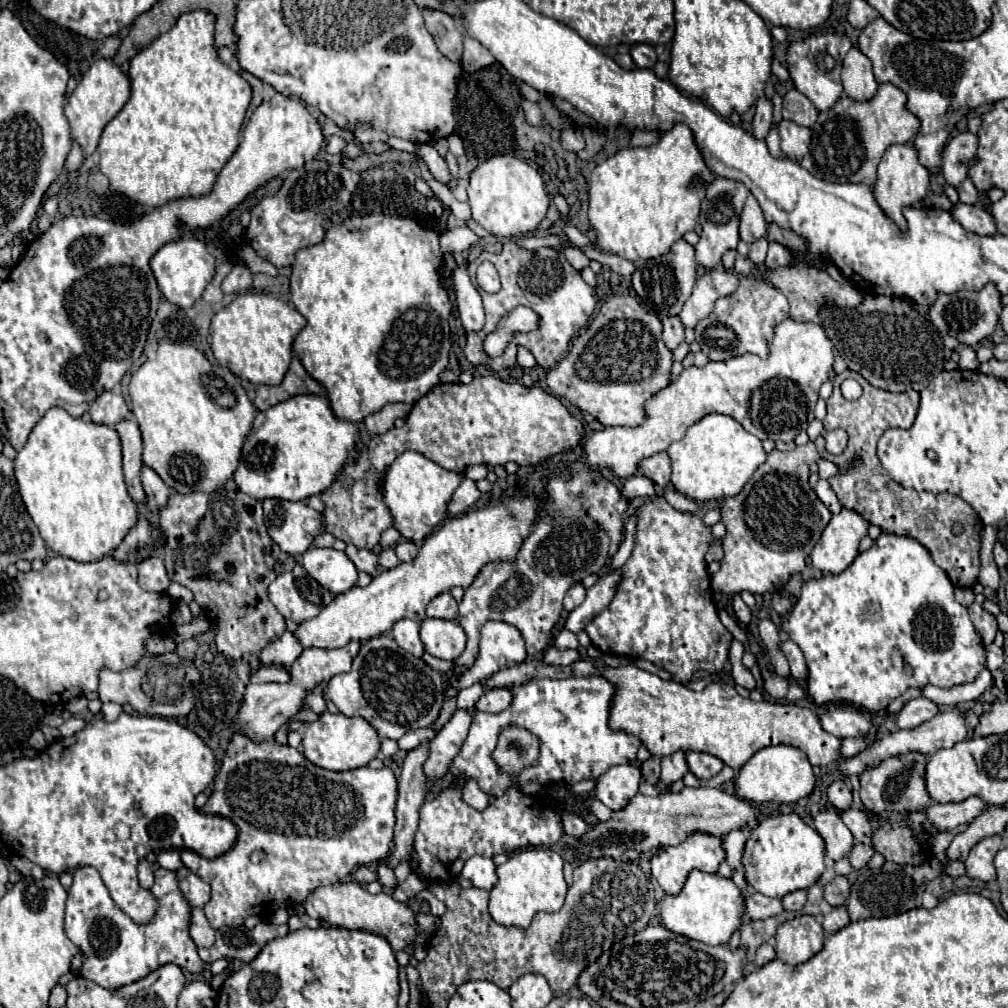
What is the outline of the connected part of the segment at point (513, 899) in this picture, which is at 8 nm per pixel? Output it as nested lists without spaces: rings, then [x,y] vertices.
[[[530,848],[512,852],[504,864],[496,868],[498,882],[490,890],[490,914],[502,926],[528,928],[534,914],[556,912],[566,898],[566,882],[562,876],[562,856],[552,848]]]

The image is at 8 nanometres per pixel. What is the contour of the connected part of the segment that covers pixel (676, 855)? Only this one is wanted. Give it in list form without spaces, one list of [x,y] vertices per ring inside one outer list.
[[[694,832],[690,834],[682,844],[678,846],[664,846],[658,850],[658,854],[652,856],[650,864],[652,864],[652,878],[662,886],[662,890],[670,896],[678,894],[690,874],[690,870],[698,868],[702,872],[708,874],[716,874],[718,866],[722,864],[722,860],[726,858],[726,852],[722,848],[722,838],[720,836],[712,836],[712,834],[702,834],[702,832]]]

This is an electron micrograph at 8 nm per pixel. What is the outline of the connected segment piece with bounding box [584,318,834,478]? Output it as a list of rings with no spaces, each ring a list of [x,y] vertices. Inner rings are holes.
[[[786,318],[776,326],[776,336],[770,344],[770,356],[766,360],[754,356],[754,354],[742,354],[734,356],[726,362],[708,362],[702,368],[690,366],[686,368],[678,378],[674,378],[664,390],[660,390],[656,396],[652,396],[646,402],[646,422],[638,428],[606,428],[602,432],[594,432],[584,442],[584,454],[586,464],[594,470],[610,468],[618,478],[628,478],[636,474],[638,464],[642,458],[648,458],[656,452],[668,450],[672,442],[678,442],[684,438],[688,426],[696,424],[700,418],[708,414],[726,414],[732,416],[736,422],[740,422],[750,434],[754,434],[760,440],[782,440],[792,442],[802,430],[806,430],[806,416],[810,406],[816,406],[820,384],[828,378],[834,364],[834,346],[828,340],[824,328],[816,322],[796,322],[792,318]]]

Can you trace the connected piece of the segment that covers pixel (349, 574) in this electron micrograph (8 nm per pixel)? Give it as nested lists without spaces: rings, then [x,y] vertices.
[[[308,548],[302,554],[304,570],[334,596],[356,586],[358,570],[354,562],[334,548]]]

